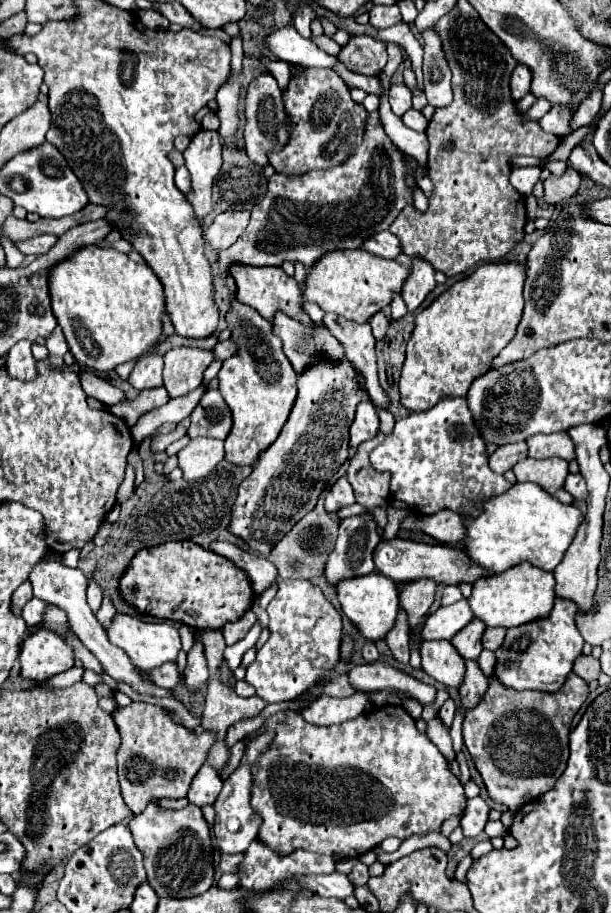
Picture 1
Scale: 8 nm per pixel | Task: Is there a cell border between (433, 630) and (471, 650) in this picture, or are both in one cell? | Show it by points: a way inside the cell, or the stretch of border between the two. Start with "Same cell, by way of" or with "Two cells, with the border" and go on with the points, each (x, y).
Two cells, with the border (451, 641), (451, 638), (459, 630), (467, 626), (474, 617)

